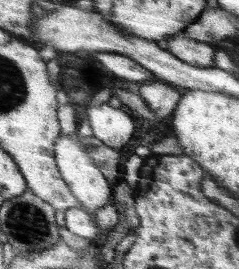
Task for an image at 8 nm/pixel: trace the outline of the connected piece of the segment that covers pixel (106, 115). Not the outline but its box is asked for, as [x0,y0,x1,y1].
[88,103,135,150]

